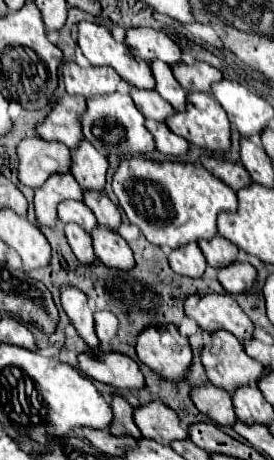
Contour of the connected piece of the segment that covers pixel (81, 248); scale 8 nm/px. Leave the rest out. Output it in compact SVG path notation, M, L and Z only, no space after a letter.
M66 224L66 238L72 252L82 264L92 264L96 260L92 250L92 238L78 224Z

